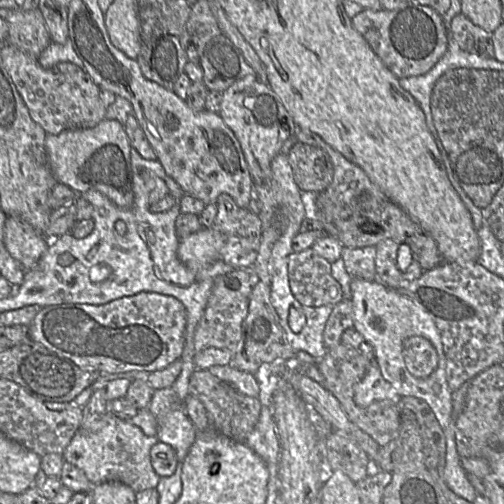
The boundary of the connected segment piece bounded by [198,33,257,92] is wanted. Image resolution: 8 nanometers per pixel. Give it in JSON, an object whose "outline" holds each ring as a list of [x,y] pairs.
{"outline":[[[223,33],[212,38],[198,58],[203,69],[202,82],[208,90],[224,92],[236,81],[254,75],[241,51]]]}

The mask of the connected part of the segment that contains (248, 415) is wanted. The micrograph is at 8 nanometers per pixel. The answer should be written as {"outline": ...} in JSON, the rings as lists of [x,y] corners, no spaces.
{"outline":[[[207,369],[193,371],[189,379],[188,394],[197,397],[203,403],[209,426],[234,441],[245,442],[260,418],[262,405],[258,397],[240,393],[235,387],[220,380]]]}

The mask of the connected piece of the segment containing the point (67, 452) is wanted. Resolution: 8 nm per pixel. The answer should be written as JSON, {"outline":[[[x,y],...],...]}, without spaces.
{"outline":[[[108,411],[100,420],[104,421],[104,426],[96,431],[84,428],[78,429],[62,454],[64,461],[81,469],[93,484],[118,481],[130,486],[136,493],[149,488],[155,488],[161,477],[154,471],[151,465],[150,450],[152,446],[158,443],[157,437],[147,436],[138,426],[127,420],[120,419]]]}

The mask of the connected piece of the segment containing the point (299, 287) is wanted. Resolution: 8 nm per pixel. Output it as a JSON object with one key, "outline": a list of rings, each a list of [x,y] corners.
{"outline":[[[311,248],[291,253],[288,259],[289,286],[301,305],[336,305],[345,298],[341,285],[331,275],[331,264]]]}

